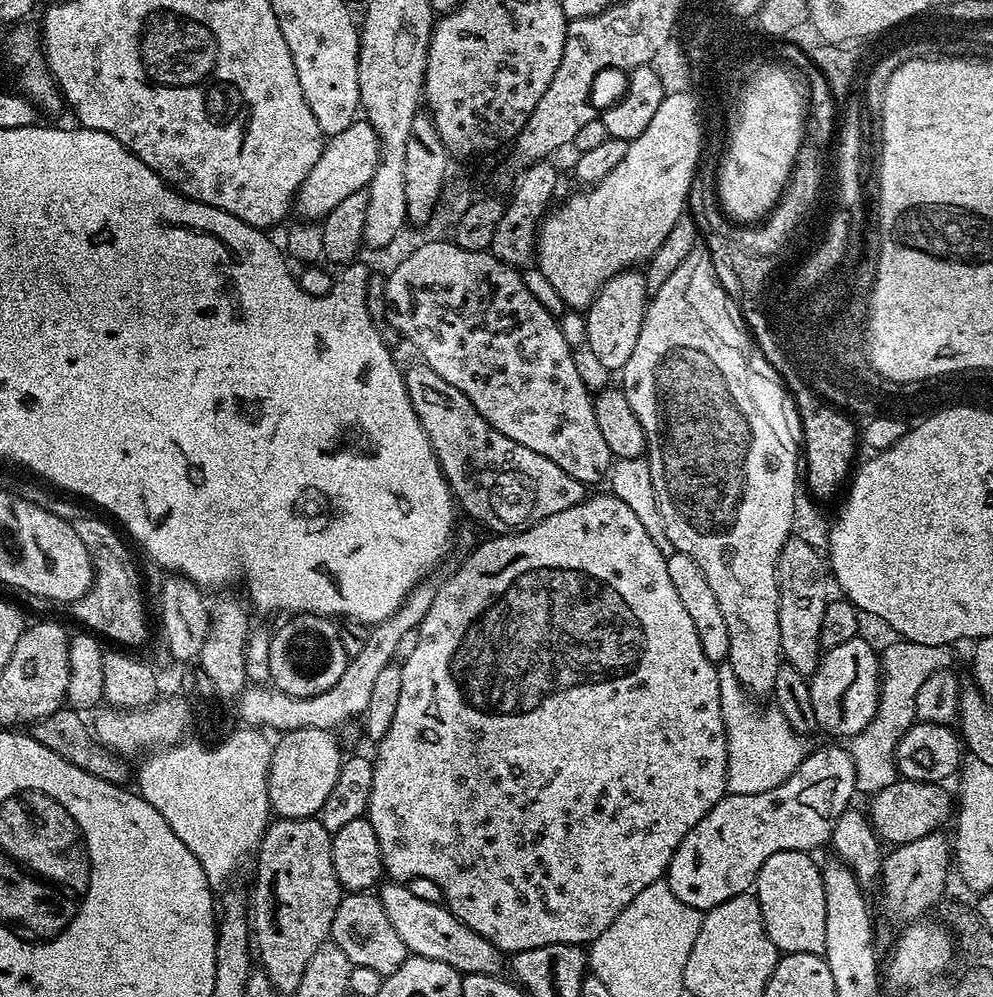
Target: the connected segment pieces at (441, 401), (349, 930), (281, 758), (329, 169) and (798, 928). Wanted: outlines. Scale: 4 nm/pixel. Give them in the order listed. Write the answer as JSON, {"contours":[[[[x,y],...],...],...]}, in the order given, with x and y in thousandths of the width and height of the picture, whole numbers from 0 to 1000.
{"contours":[[[[418,364],[406,370],[409,391],[466,517],[468,514],[476,518],[481,525],[496,530],[496,535],[515,536],[554,520],[554,516],[574,512],[574,508],[588,502],[590,486],[574,479],[554,459],[546,459],[546,455],[538,455],[538,451],[530,451],[530,447],[518,443],[518,439],[510,439],[510,435],[497,431],[477,411],[465,391],[457,391],[431,365]]],[[[350,895],[343,898],[342,908],[336,917],[332,943],[348,956],[348,961],[352,961],[355,969],[370,969],[373,973],[381,973],[385,980],[397,977],[397,973],[401,973],[401,969],[405,969],[412,958],[396,927],[389,921],[382,898],[371,895]]],[[[301,730],[295,734],[287,734],[275,745],[272,772],[270,773],[270,808],[282,820],[308,820],[318,818],[324,804],[332,797],[336,783],[340,780],[340,772],[344,761],[342,746],[331,732],[319,730]]],[[[360,118],[355,124],[348,126],[344,134],[329,137],[320,162],[316,162],[316,171],[308,175],[302,192],[298,195],[296,213],[302,216],[299,218],[310,223],[325,222],[332,211],[340,207],[340,203],[352,199],[352,195],[370,190],[382,161],[383,139],[381,134],[377,134],[377,126],[373,126],[366,118]]],[[[788,853],[767,865],[759,888],[759,898],[765,906],[767,925],[782,956],[820,957],[829,959],[832,953],[832,893],[828,871],[813,855]]]]}

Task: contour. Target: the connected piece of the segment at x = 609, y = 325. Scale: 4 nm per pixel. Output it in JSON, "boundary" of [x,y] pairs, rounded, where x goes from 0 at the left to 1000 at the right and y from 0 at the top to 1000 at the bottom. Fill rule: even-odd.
{"boundary":[[[645,271],[623,273],[615,277],[605,287],[604,294],[590,310],[592,317],[588,321],[588,337],[590,348],[602,355],[602,363],[617,371],[627,371],[630,363],[634,363],[634,355],[638,355],[638,346],[642,343],[642,335],[647,335],[649,313],[653,310],[655,290],[650,274]]]}

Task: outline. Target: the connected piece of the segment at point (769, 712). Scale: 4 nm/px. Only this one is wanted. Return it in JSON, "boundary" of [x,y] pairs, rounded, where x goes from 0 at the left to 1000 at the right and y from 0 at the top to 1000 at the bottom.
{"boundary":[[[736,676],[726,677],[725,703],[733,745],[732,793],[738,798],[767,796],[771,792],[779,792],[779,788],[799,778],[811,758],[815,757],[816,750],[810,747],[811,739],[797,730],[796,724],[784,711],[780,708],[761,711],[762,703],[755,700],[754,695]]]}

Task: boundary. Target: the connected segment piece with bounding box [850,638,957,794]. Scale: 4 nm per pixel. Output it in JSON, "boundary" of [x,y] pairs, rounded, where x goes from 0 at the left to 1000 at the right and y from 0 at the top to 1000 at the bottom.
{"boundary":[[[909,640],[899,641],[899,646],[894,646],[885,655],[886,660],[886,703],[882,709],[880,720],[862,738],[857,739],[856,753],[858,763],[862,769],[862,788],[867,795],[881,796],[892,792],[892,788],[899,786],[904,780],[902,773],[902,749],[907,740],[916,732],[919,726],[923,725],[922,713],[920,712],[920,700],[924,696],[924,688],[941,676],[941,672],[950,670],[959,670],[961,664],[959,661],[963,658],[963,650],[958,646],[946,646],[945,648],[933,648],[928,644],[920,644]]]}

